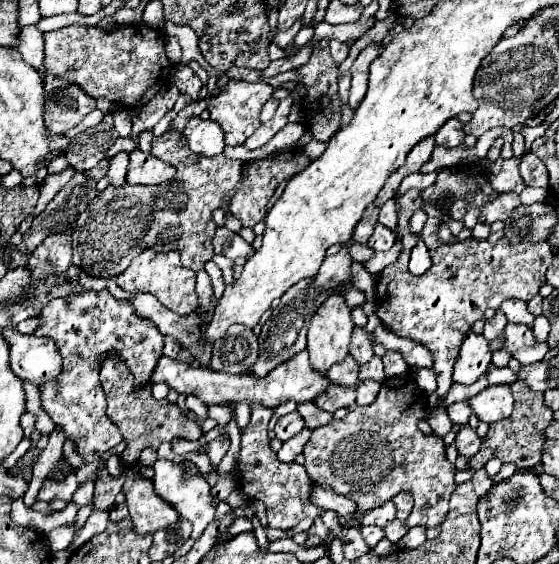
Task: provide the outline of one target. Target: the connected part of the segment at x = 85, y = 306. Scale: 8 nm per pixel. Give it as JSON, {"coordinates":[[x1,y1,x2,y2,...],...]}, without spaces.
{"coordinates":[[108,289,52,299,52,303,40,311,34,335,54,339,64,361,62,373,40,385,42,409,76,445,78,455,82,455,88,463,100,461,102,453,114,449,122,441,118,427,106,417,104,391,98,379,100,357,106,353,124,357,136,377,136,387,144,389,150,385,150,377,162,357,164,335,152,321,142,321,130,301,114,299]]}

